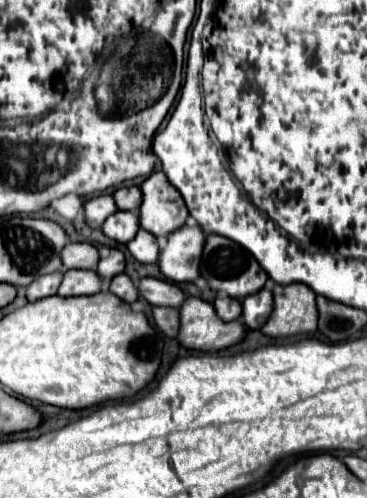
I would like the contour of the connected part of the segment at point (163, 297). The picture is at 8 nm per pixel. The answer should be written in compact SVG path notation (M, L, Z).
M143 277L139 279L137 285L139 293L145 297L145 301L149 301L151 305L163 305L163 307L179 307L185 301L183 291L171 283L171 281L163 281L163 279L153 279L153 277Z

